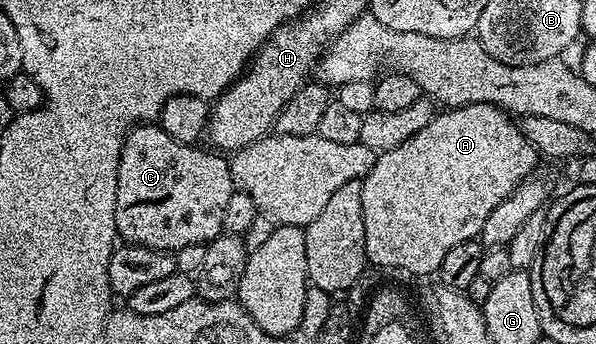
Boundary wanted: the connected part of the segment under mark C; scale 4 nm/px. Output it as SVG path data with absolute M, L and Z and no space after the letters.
M139 124L127 132L116 180L117 237L136 246L167 252L177 252L188 244L213 243L223 233L224 208L228 208L228 196L236 192L236 187L229 161L221 153L206 150L185 146L158 124Z

